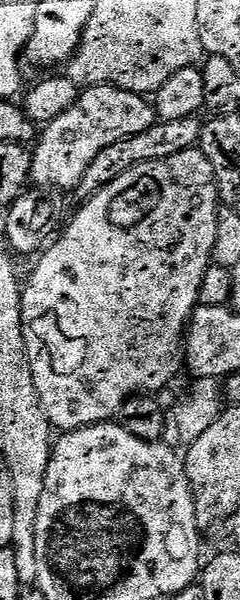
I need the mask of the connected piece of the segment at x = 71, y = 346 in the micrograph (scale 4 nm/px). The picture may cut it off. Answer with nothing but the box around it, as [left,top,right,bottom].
[22,147,220,433]

